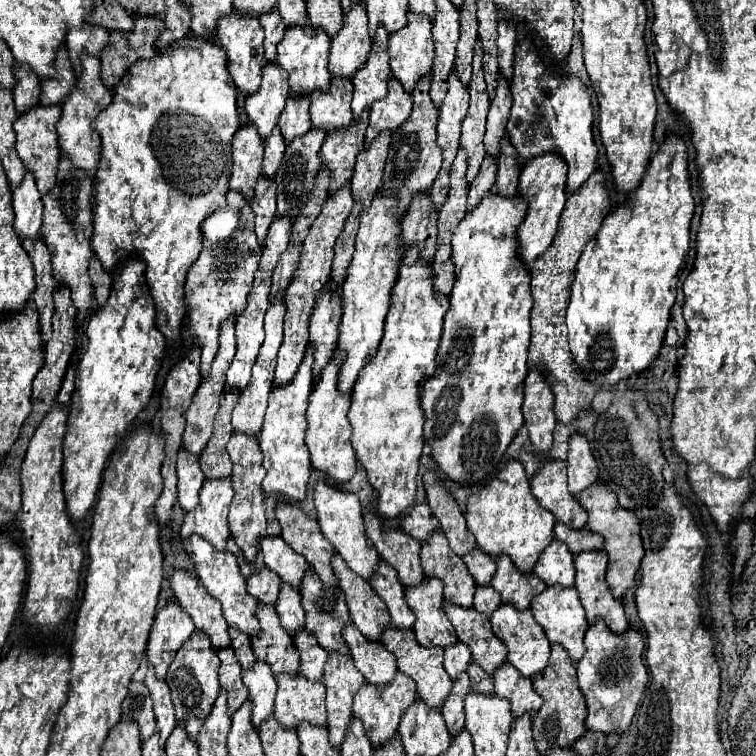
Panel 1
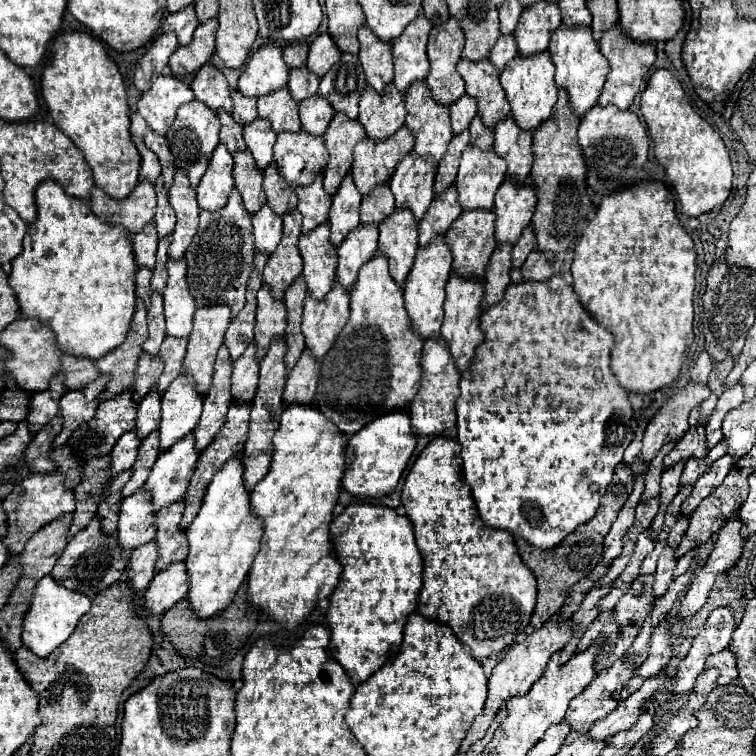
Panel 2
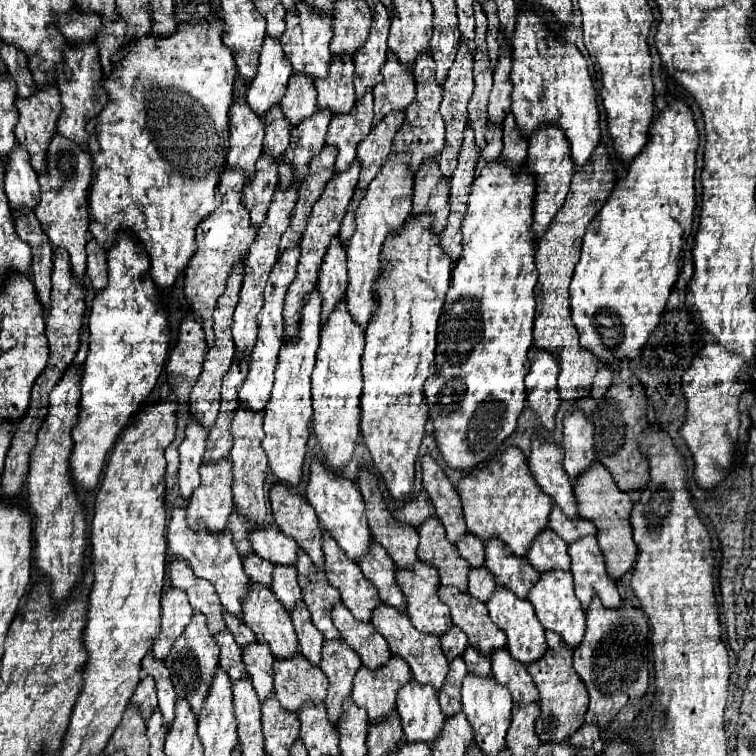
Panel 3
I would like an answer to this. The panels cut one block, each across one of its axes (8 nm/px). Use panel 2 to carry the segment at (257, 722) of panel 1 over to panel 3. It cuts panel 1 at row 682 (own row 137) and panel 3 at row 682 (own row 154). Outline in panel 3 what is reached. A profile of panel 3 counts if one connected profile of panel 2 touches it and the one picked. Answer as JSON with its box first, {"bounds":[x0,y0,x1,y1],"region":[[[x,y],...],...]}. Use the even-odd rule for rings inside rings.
{"bounds":[242,642,274,700],"region":[[[254,642],[250,646],[244,646],[242,650],[242,660],[246,664],[248,674],[252,676],[252,684],[260,696],[260,700],[266,700],[266,696],[272,692],[272,664],[274,664],[274,654],[270,646],[262,642]]]}

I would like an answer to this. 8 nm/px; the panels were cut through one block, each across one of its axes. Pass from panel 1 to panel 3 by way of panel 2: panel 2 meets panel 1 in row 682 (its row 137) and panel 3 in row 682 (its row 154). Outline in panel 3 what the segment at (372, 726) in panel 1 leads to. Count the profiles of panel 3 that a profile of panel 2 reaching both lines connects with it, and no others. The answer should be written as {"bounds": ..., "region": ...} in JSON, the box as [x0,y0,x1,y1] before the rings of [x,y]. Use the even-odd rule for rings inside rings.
{"bounds":[352,656,412,722],"region":[[[390,656],[388,664],[378,670],[368,670],[360,666],[354,676],[352,700],[356,706],[368,712],[370,722],[382,720],[390,710],[396,708],[396,694],[406,680],[412,678],[412,672],[404,658]]]}

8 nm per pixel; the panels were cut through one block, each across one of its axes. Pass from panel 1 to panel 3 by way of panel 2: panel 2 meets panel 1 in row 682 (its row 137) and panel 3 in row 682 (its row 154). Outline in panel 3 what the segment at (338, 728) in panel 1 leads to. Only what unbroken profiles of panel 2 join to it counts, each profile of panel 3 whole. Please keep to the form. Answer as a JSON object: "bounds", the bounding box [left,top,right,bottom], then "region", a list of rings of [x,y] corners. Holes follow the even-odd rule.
{"bounds":[320,640,362,722],"region":[[[324,640],[320,668],[328,676],[330,686],[326,694],[326,708],[330,722],[338,722],[342,712],[342,702],[352,692],[352,678],[362,666],[358,654],[344,640]]]}

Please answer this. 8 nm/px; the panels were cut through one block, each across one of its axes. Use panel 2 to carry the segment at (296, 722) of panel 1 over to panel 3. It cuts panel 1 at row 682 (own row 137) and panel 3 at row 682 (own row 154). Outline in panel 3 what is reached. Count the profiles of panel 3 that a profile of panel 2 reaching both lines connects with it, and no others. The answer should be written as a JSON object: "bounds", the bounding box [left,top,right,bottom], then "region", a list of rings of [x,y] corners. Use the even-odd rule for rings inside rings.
{"bounds":[274,652,328,712],"region":[[[300,652],[292,658],[274,660],[274,674],[274,692],[284,710],[298,712],[304,702],[324,702],[328,678]]]}

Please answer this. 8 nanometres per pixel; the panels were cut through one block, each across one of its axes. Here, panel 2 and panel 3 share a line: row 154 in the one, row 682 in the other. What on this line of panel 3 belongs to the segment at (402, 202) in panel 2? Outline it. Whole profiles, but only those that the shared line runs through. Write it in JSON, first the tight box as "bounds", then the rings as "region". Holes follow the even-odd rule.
{"bounds":[396,678,446,744],"region":[[[414,678],[398,690],[396,710],[408,742],[432,744],[446,722],[436,690],[430,684],[418,684]]]}

